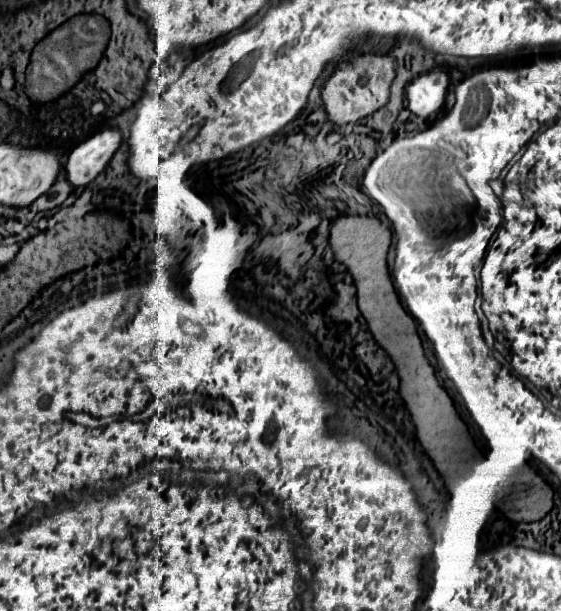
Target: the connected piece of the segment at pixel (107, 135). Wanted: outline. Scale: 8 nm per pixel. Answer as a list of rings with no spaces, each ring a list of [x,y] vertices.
[[[108,128],[78,144],[66,160],[66,178],[74,188],[88,186],[110,162],[118,150],[122,136],[118,130]]]

